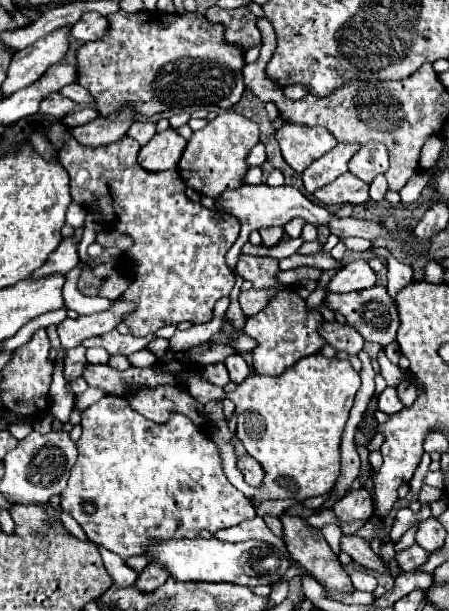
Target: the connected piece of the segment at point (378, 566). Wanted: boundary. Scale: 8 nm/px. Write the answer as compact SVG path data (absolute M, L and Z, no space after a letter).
M343 534L341 536L341 550L365 568L373 568L377 572L387 572L387 564L379 556L373 554L373 550L369 548L369 542L361 536L345 536Z

